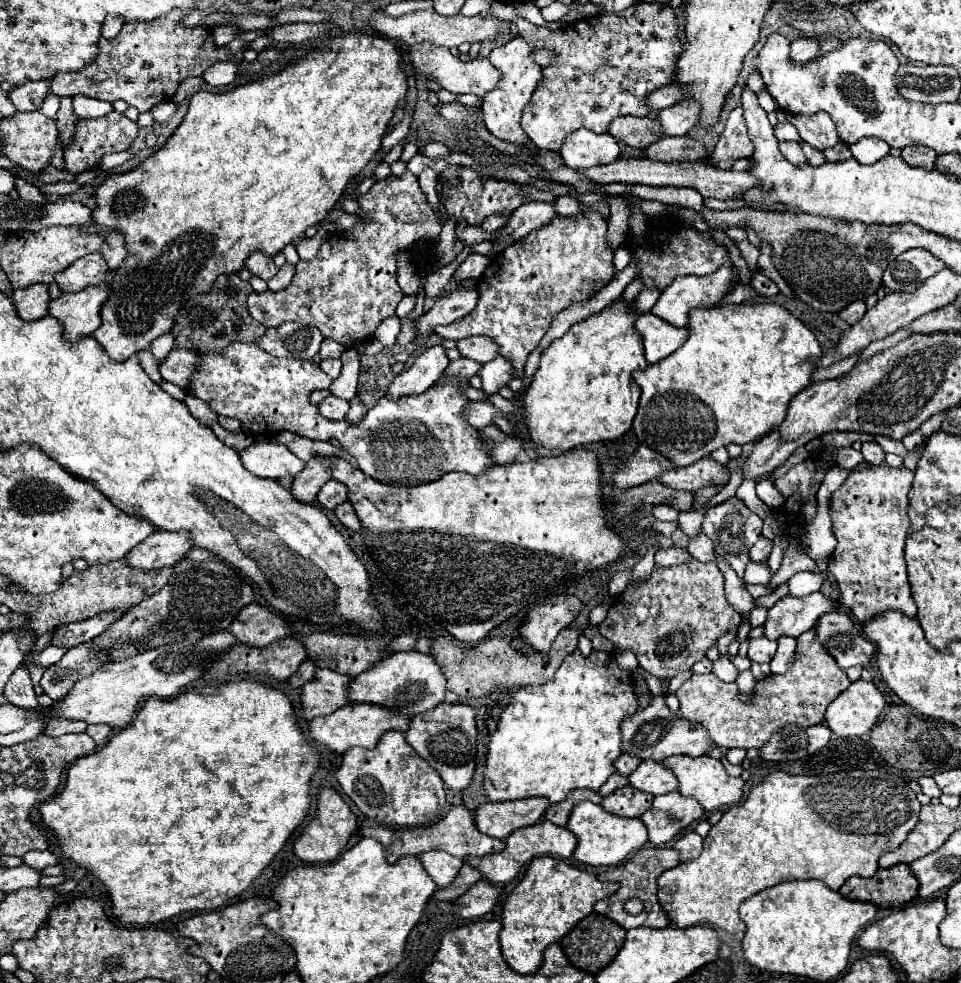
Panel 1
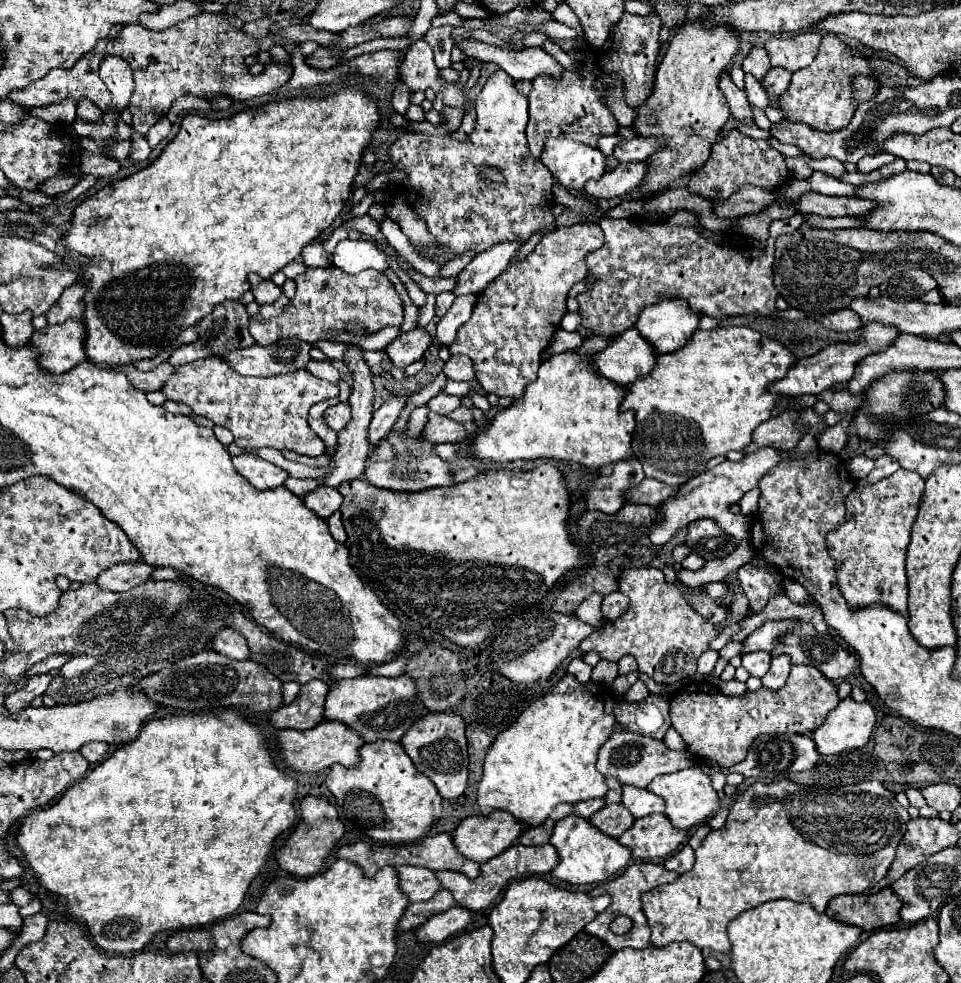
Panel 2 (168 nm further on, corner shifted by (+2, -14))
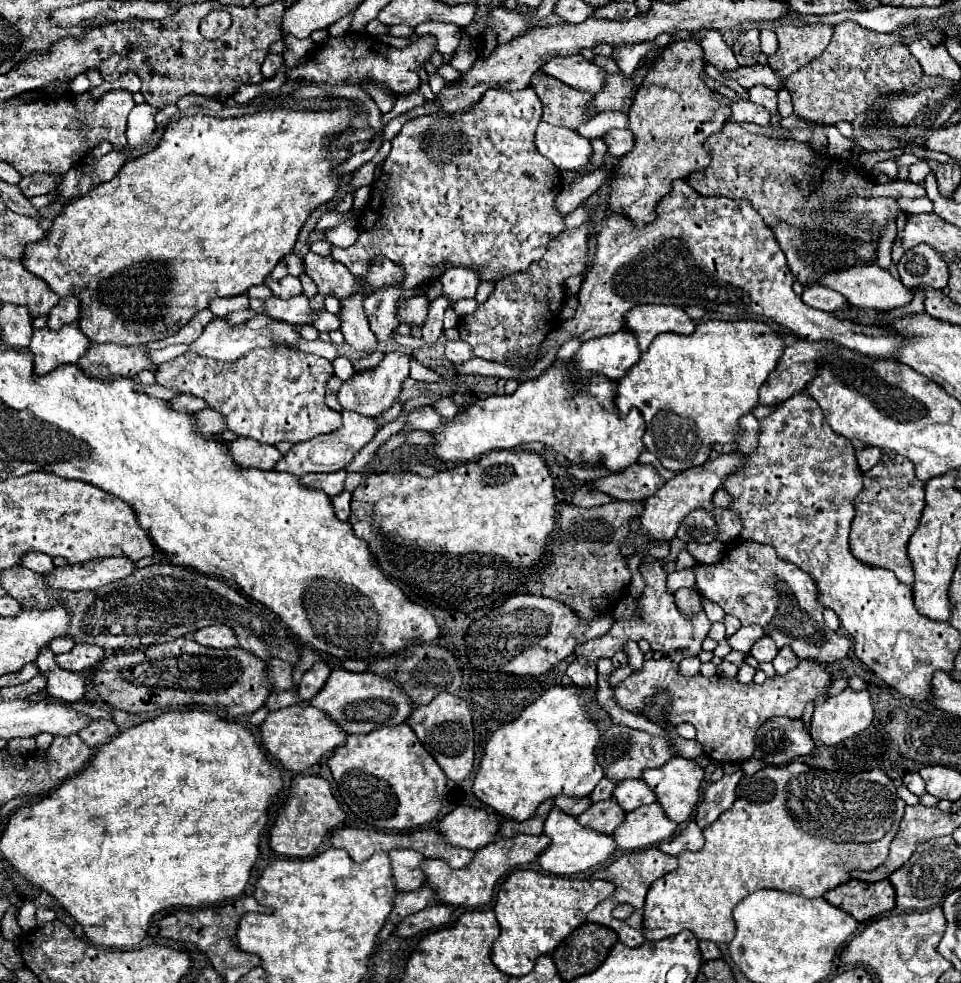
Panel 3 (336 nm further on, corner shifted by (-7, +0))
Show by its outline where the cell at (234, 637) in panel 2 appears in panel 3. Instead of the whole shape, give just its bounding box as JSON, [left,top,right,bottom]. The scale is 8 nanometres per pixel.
[194,624,238,648]

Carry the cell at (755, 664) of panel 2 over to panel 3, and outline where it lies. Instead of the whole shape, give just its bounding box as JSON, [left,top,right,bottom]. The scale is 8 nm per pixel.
[750,636,778,662]

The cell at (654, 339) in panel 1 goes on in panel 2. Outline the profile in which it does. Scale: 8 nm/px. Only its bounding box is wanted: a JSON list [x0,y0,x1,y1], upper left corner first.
[593,328,657,384]

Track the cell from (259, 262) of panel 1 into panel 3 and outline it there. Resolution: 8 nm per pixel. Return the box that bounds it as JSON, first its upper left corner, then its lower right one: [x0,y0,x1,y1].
[266,276,302,298]

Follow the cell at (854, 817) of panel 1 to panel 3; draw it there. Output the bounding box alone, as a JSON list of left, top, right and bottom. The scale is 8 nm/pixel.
[644,762,904,944]

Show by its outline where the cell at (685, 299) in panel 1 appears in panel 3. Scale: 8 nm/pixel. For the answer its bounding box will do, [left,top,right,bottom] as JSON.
[624,306,696,352]

